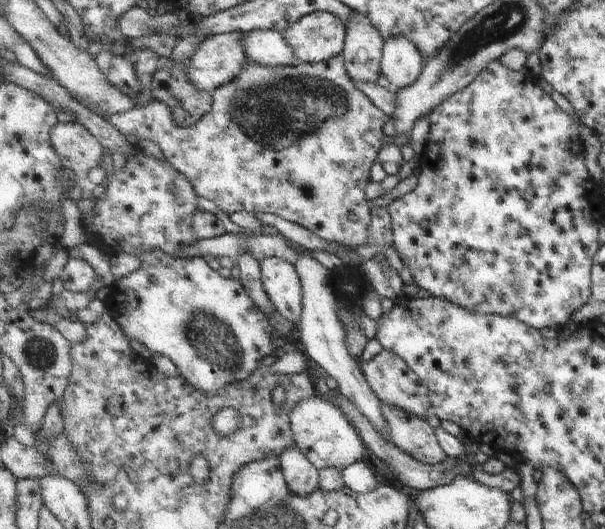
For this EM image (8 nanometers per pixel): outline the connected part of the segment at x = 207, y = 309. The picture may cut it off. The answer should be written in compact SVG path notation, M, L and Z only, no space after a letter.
M147 253L141 261L143 265L137 271L118 278L112 286L107 309L127 336L143 343L151 355L157 353L168 357L178 367L180 375L198 390L213 395L228 385L238 385L260 368L261 359L275 355L271 343L274 327L240 280L221 277L202 256L175 260L169 254L153 253L149 257Z

